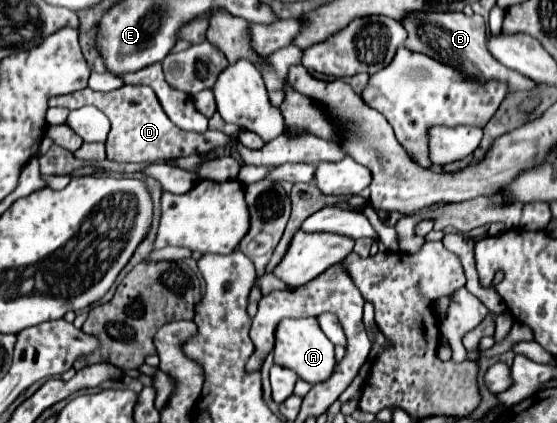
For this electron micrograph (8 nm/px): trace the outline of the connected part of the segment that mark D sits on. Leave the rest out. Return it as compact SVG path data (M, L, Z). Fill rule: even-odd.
M124 85L122 89L100 93L92 91L90 87L54 97L54 107L66 107L66 109L80 109L84 105L98 107L108 119L110 119L110 135L106 139L106 159L118 161L118 163L160 163L168 161L172 157L186 157L192 153L206 153L212 149L218 149L230 141L228 135L220 131L206 131L206 133L190 133L176 129L172 121L168 121L166 113L160 109L160 103L150 87L132 87Z

